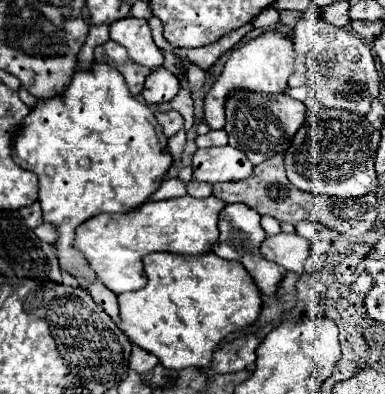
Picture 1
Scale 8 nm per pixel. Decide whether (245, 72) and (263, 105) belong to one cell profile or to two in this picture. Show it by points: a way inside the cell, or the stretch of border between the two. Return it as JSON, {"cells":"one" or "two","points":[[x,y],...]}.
{"cells":"two","points":[[223,129],[225,126],[224,104],[229,93],[248,89],[254,92],[276,95],[286,91]]}

